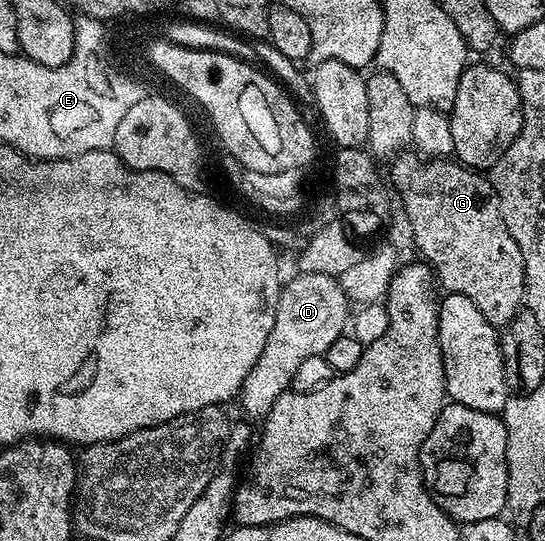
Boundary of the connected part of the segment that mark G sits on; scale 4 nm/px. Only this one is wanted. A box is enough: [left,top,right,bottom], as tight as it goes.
[391,150,524,324]

